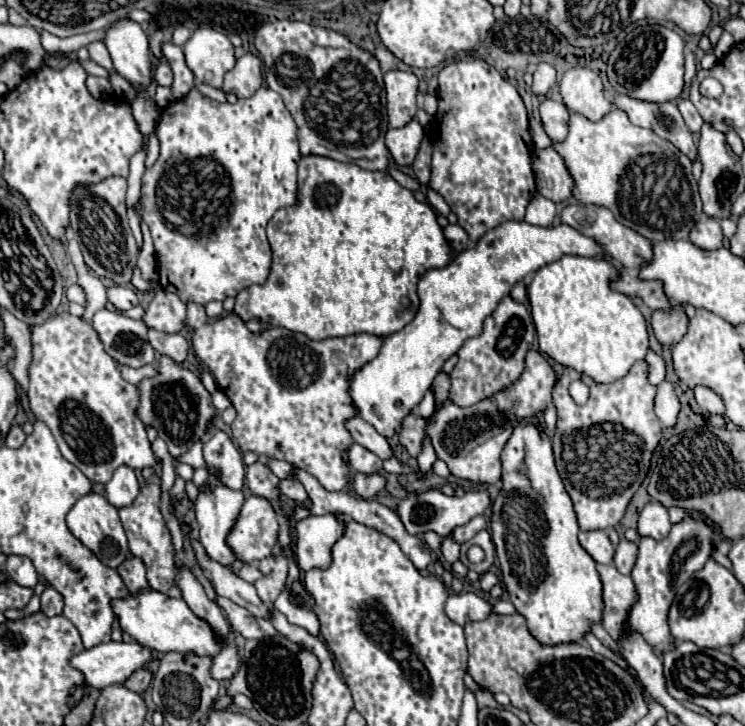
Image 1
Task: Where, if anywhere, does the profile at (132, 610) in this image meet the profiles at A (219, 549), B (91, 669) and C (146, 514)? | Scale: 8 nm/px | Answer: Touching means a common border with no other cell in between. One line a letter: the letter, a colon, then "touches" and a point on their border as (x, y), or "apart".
A: apart
B: touches (141, 644)
C: touches (157, 590)

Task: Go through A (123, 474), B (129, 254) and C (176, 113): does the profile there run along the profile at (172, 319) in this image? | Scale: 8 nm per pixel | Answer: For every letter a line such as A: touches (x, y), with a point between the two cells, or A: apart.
A: apart
B: apart
C: touches (173, 292)

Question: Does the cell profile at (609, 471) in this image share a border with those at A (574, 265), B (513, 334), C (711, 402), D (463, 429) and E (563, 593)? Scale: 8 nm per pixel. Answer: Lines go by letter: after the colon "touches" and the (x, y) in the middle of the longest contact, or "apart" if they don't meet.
A: touches (602, 382)
B: apart
C: apart
D: touches (553, 387)
E: touches (565, 487)

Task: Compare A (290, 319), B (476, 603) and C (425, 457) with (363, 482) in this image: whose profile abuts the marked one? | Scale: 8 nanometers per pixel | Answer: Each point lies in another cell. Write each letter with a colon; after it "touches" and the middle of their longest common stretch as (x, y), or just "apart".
A: apart
B: apart
C: apart

